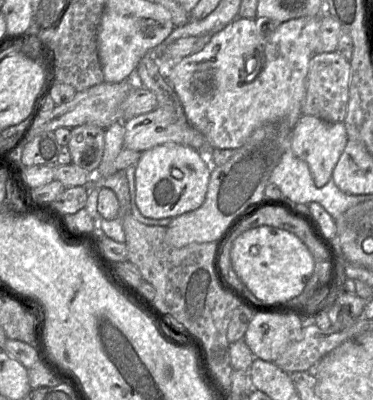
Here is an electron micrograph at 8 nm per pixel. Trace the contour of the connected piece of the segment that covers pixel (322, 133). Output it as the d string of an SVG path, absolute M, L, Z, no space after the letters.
M302 115L292 131L290 149L299 159L308 164L315 185L323 187L332 178L333 170L348 140L349 137L343 123Z

